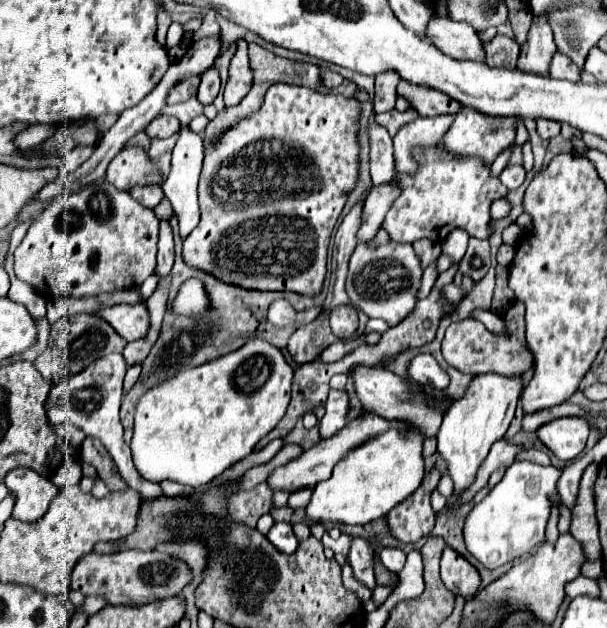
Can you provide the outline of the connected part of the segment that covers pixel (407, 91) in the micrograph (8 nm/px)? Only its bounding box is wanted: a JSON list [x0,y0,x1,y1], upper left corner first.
[396,81,462,117]

